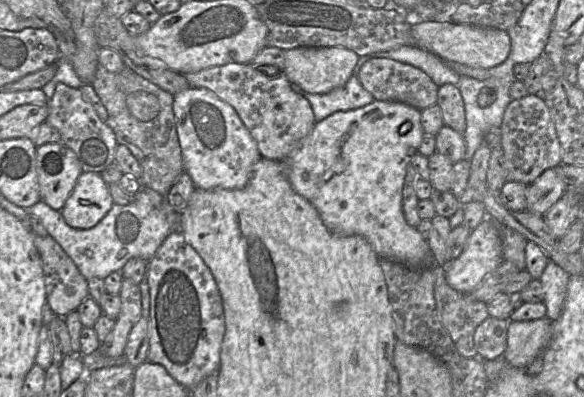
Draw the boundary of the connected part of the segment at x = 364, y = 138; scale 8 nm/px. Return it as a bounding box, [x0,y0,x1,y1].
[285,100,435,271]

